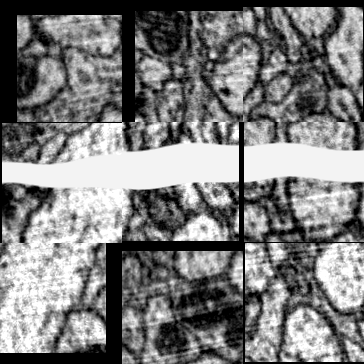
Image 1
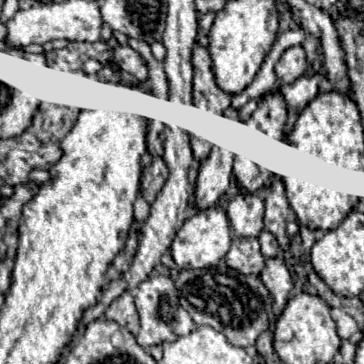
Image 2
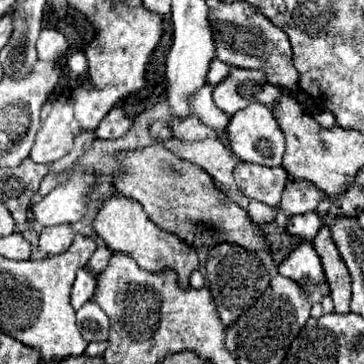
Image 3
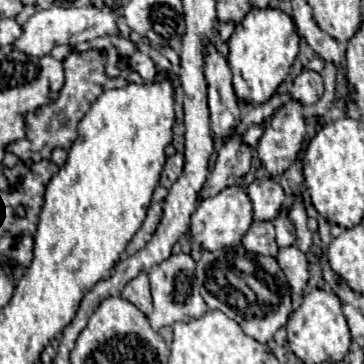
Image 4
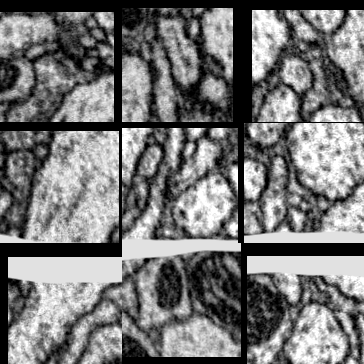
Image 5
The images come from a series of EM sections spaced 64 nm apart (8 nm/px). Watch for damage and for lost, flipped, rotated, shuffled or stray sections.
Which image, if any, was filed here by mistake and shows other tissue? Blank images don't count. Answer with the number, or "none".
3

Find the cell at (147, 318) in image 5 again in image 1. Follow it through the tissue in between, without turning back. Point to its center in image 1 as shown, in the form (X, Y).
(168, 344)

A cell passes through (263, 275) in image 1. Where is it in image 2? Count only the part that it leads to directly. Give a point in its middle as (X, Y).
(243, 257)

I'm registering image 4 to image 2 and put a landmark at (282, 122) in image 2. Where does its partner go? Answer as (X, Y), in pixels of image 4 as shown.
(296, 144)

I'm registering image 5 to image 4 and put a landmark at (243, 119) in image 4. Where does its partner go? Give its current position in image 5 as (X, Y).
(215, 105)

